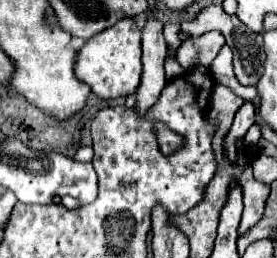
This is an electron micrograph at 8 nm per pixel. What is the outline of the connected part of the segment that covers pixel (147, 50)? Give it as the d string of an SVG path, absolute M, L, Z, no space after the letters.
M149 18L143 26L141 34L143 48L143 74L141 84L137 88L137 104L135 110L145 114L151 104L157 102L163 86L167 84L163 62L167 56L167 44L163 40L163 22Z

